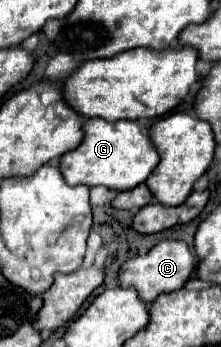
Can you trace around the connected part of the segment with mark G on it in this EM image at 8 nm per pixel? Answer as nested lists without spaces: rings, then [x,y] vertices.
[[[85,119],[83,133],[81,145],[59,159],[59,169],[69,185],[103,185],[107,189],[125,191],[143,183],[159,163],[149,135],[145,135],[135,121],[107,123],[103,119]]]

